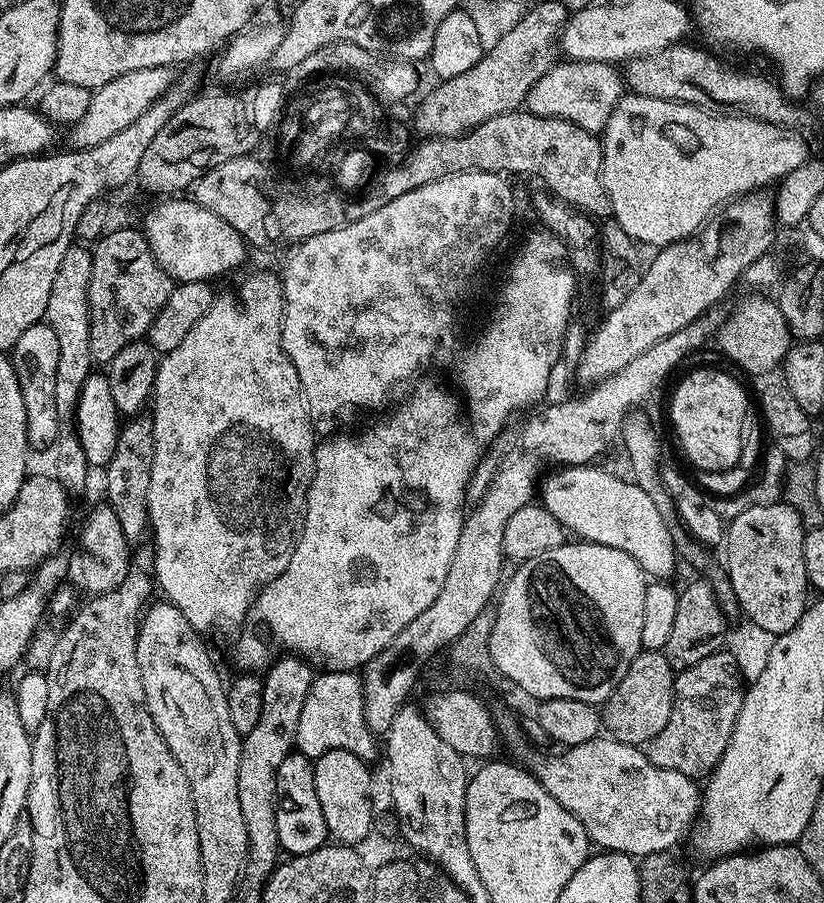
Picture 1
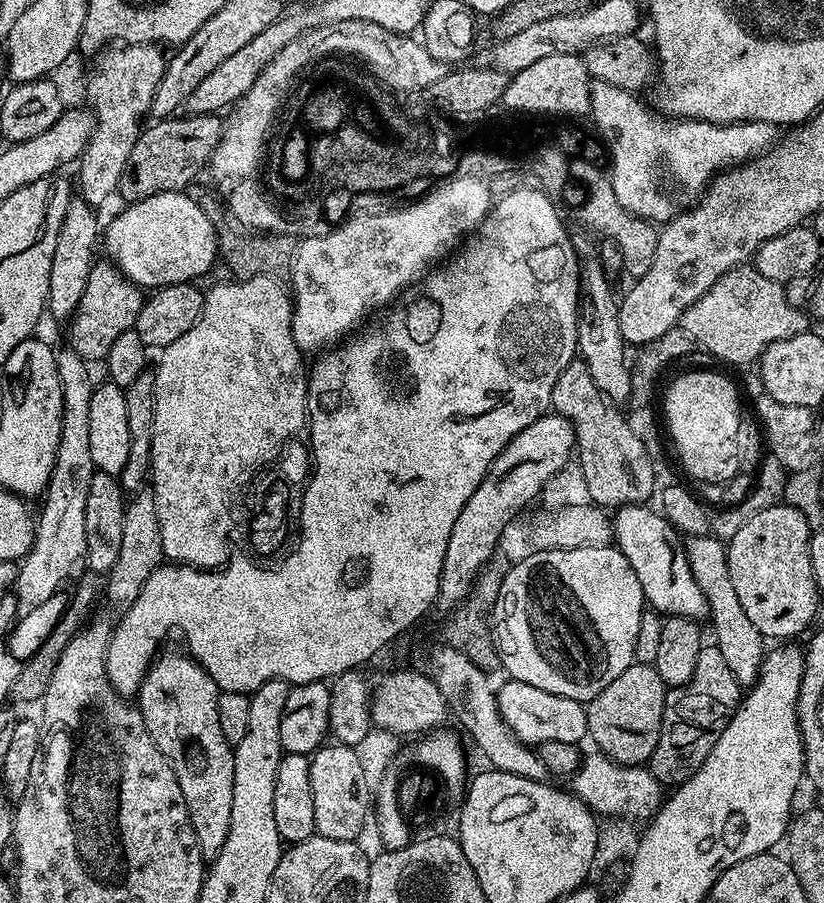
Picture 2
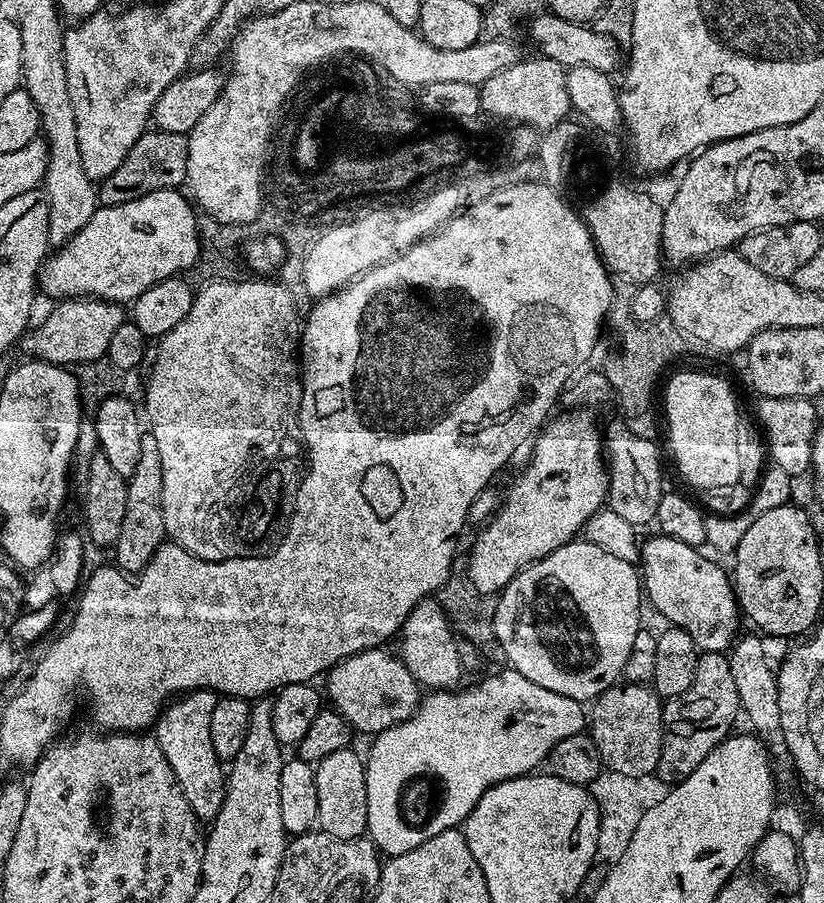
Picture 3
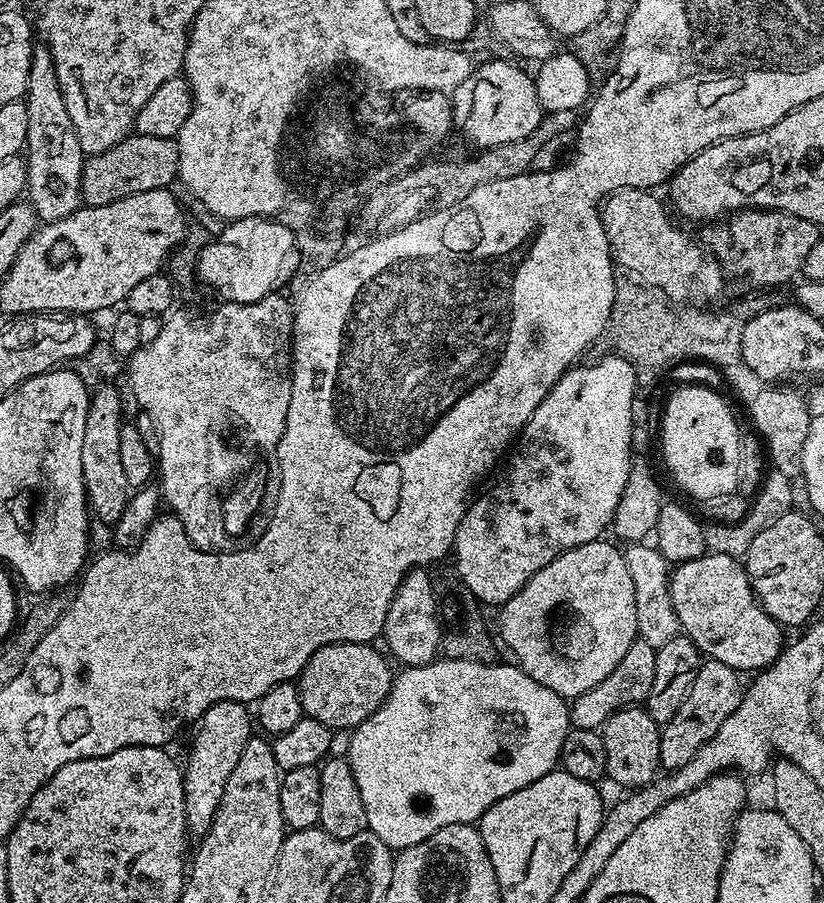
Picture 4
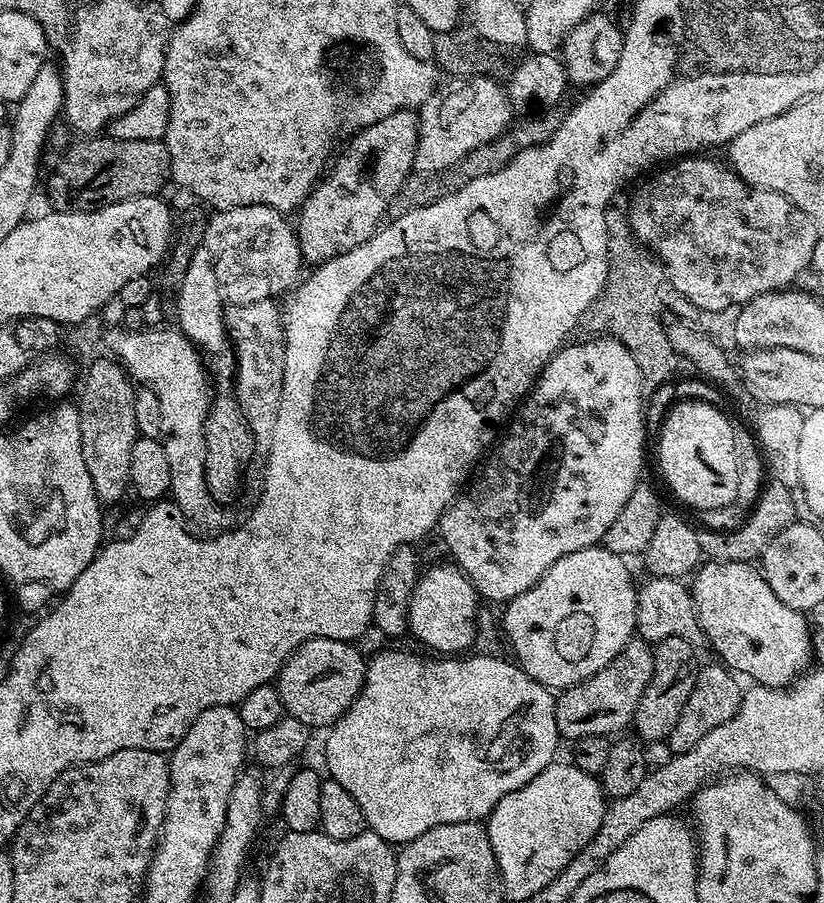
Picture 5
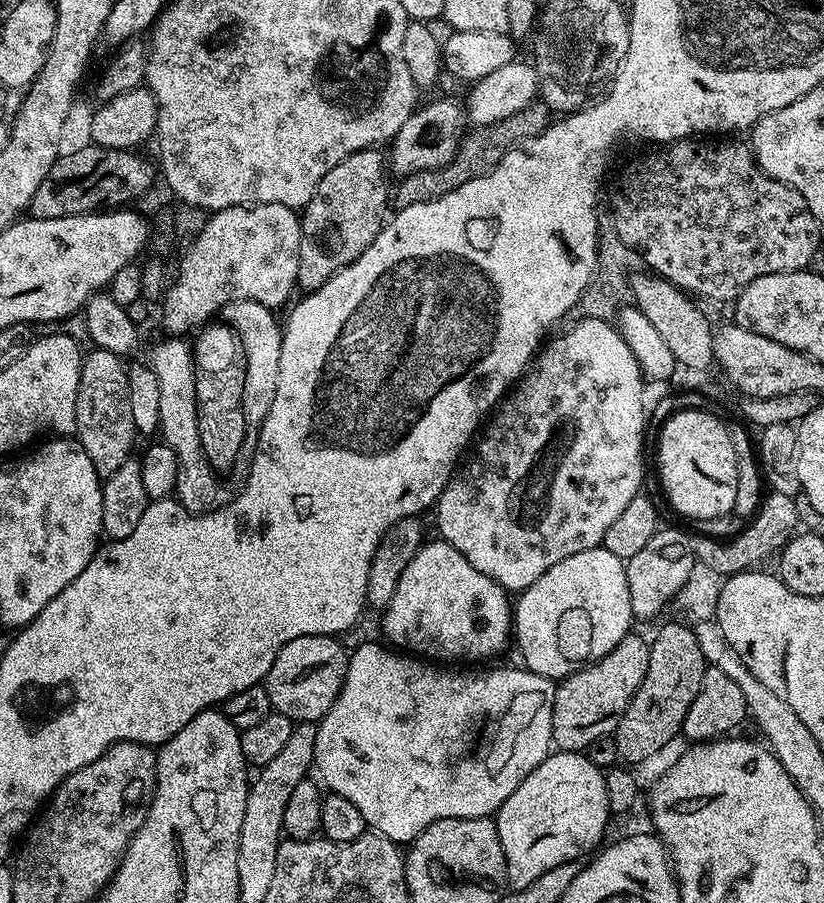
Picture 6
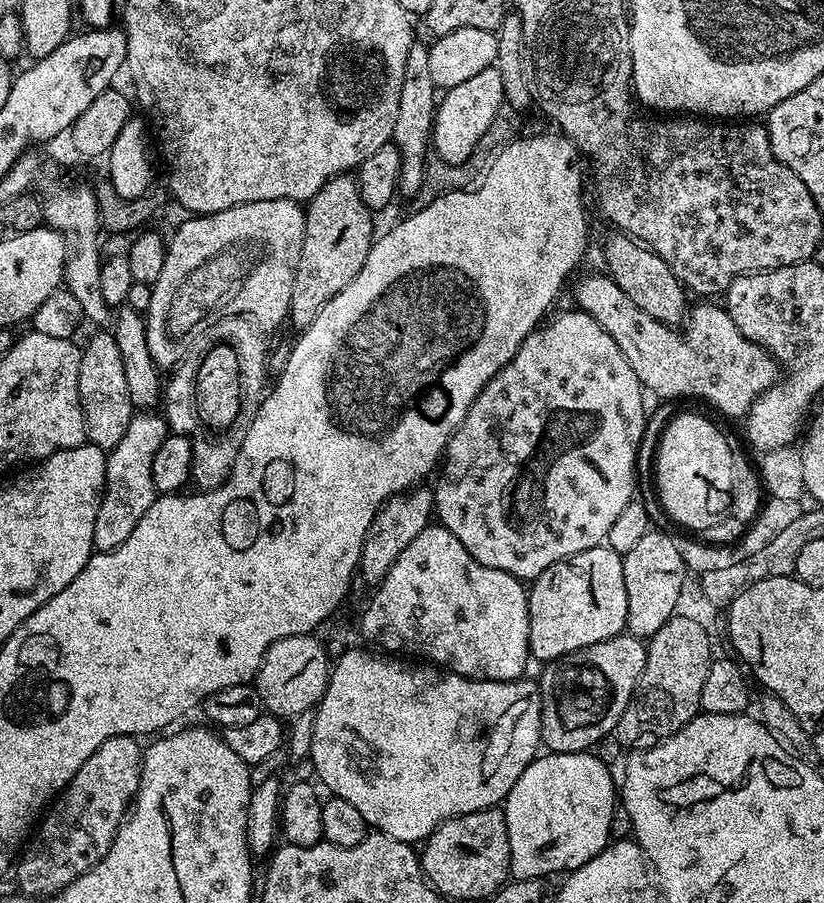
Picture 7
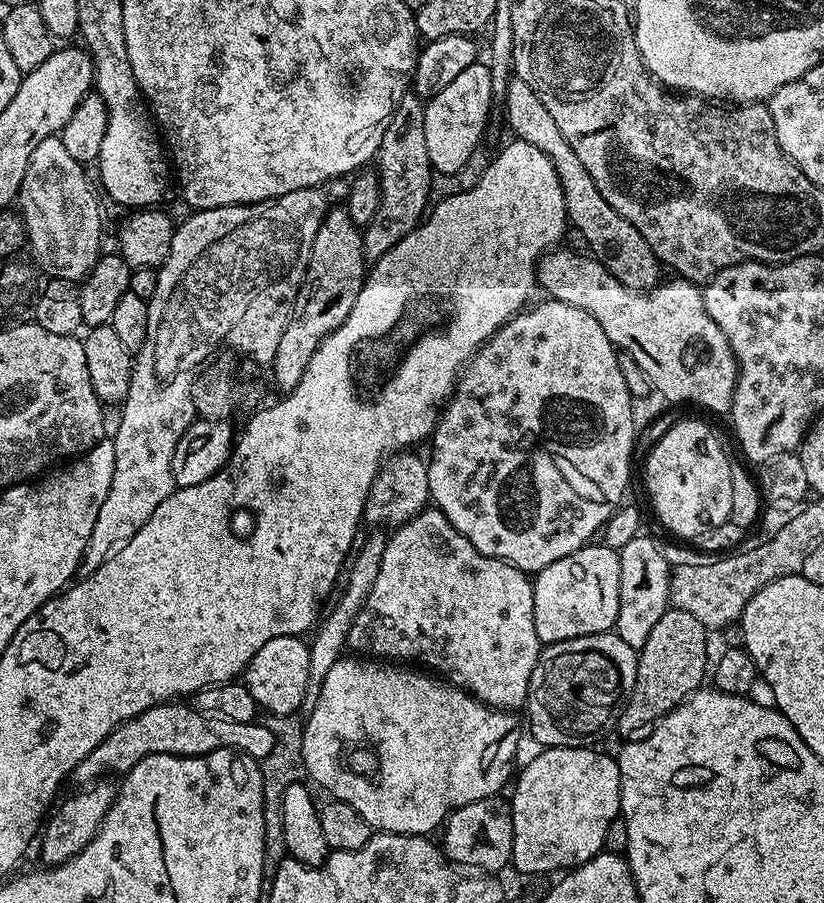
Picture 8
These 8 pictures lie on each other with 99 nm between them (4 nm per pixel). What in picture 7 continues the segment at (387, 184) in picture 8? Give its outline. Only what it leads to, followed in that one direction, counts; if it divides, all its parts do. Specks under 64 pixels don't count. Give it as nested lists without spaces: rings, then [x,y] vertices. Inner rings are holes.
[[[414,42],[406,50],[406,70],[402,73],[402,94],[398,98],[398,118],[394,118],[391,143],[400,151],[399,195],[415,197],[424,181],[424,165],[430,156],[432,127],[436,117],[438,89],[430,75],[430,47]]]

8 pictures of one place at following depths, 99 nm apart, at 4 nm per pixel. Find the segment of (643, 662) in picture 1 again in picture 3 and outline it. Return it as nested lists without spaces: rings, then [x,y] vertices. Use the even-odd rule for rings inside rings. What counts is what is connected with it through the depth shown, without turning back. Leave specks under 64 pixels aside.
[[[617,682],[591,701],[588,734],[596,744],[603,767],[626,776],[655,773],[661,757],[664,704],[648,684]]]

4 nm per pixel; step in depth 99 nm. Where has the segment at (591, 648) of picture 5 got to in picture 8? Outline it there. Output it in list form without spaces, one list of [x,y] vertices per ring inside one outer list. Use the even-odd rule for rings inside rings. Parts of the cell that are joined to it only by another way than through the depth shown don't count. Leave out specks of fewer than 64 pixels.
[[[589,542],[574,554],[550,562],[532,580],[534,594],[534,630],[538,630],[541,645],[562,642],[570,638],[582,638],[586,634],[598,634],[609,631],[618,618],[618,574],[620,573],[620,553],[608,548],[603,542]]]

